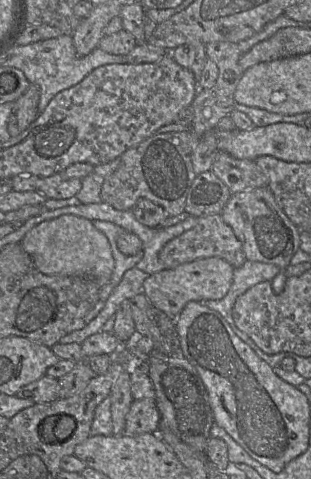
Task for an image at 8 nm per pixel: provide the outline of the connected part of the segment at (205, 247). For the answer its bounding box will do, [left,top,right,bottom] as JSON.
[159,214,247,269]

